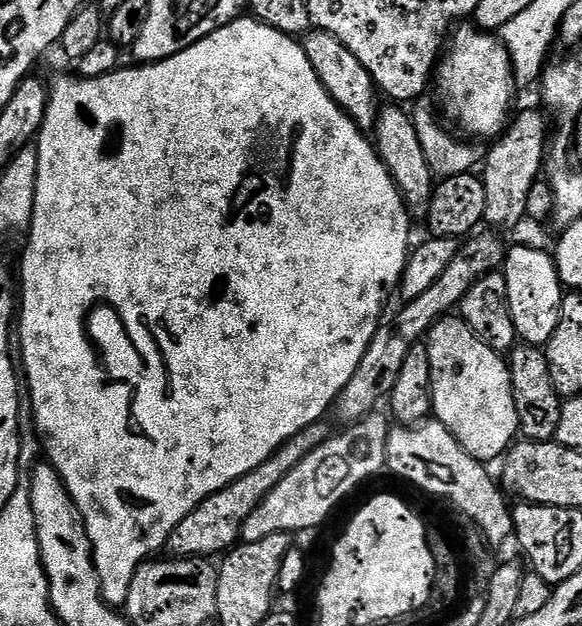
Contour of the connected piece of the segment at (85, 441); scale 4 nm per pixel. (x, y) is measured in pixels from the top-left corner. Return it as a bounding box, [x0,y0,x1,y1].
[19,17,411,609]

